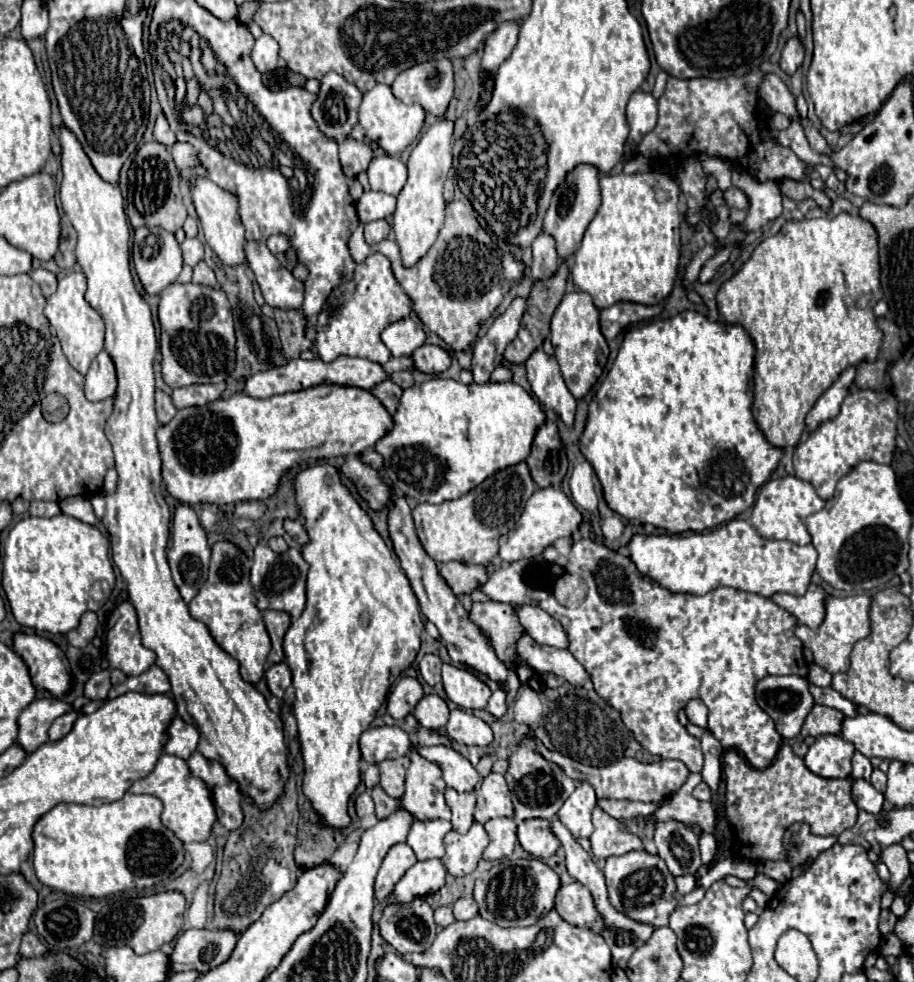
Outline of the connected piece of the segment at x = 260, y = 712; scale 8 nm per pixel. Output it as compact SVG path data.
M60 127L60 145L62 145L62 185L60 185L60 201L62 209L68 215L72 227L78 235L76 245L76 259L82 267L86 279L88 279L88 291L86 301L102 315L106 323L106 351L112 355L112 361L116 365L118 373L118 391L114 401L114 411L106 423L106 437L114 447L116 457L116 471L118 471L118 489L112 495L94 495L92 507L96 517L104 523L104 527L110 533L110 547L112 547L112 559L116 567L120 569L128 595L132 605L136 607L138 621L140 621L140 633L144 647L152 649L156 653L156 665L168 675L168 681L172 685L172 697L176 703L176 715L184 719L184 723L190 723L198 729L200 741L198 751L206 759L214 759L226 767L226 773L240 783L240 789L254 799L254 803L260 809L268 809L284 791L284 783L288 777L288 763L286 763L286 745L284 745L284 733L282 733L282 719L278 713L270 711L266 705L266 699L262 693L256 691L252 683L242 681L240 677L240 663L230 657L224 649L216 645L212 639L208 627L196 619L190 617L188 605L178 593L178 587L172 581L168 559L166 559L166 545L168 545L168 525L170 525L170 511L162 497L160 485L160 451L156 443L156 411L154 411L154 357L158 351L156 331L150 315L150 307L146 301L138 295L132 275L130 275L130 226L124 213L124 199L118 185L106 183L96 169L92 167L88 155L84 153L80 141L68 127Z

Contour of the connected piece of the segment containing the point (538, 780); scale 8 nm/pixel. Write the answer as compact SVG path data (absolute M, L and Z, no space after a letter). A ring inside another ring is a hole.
M518 745L516 751L510 755L510 767L506 771L506 781L512 793L512 803L514 803L514 819L524 821L524 819L552 819L564 805L564 801L570 797L574 791L576 783L554 763L546 761L540 753Z

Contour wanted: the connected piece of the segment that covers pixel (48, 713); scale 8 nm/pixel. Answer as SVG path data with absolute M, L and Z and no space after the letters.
M54 697L32 701L18 719L18 725L20 725L18 745L26 753L36 751L42 743L48 741L48 727L52 725L52 721L72 709L74 709L72 705Z

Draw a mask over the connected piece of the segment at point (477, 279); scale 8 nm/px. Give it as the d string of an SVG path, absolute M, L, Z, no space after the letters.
M450 201L446 207L446 221L428 253L416 263L416 267L406 269L400 263L400 249L394 241L380 241L368 245L362 237L362 227L358 227L350 237L350 255L356 263L362 263L372 253L382 253L390 259L392 273L400 287L412 301L414 313L420 321L436 333L452 351L468 351L478 331L494 309L502 303L504 293L512 283L522 277L522 263L512 255L502 253L490 235L480 227L478 219L462 201Z

